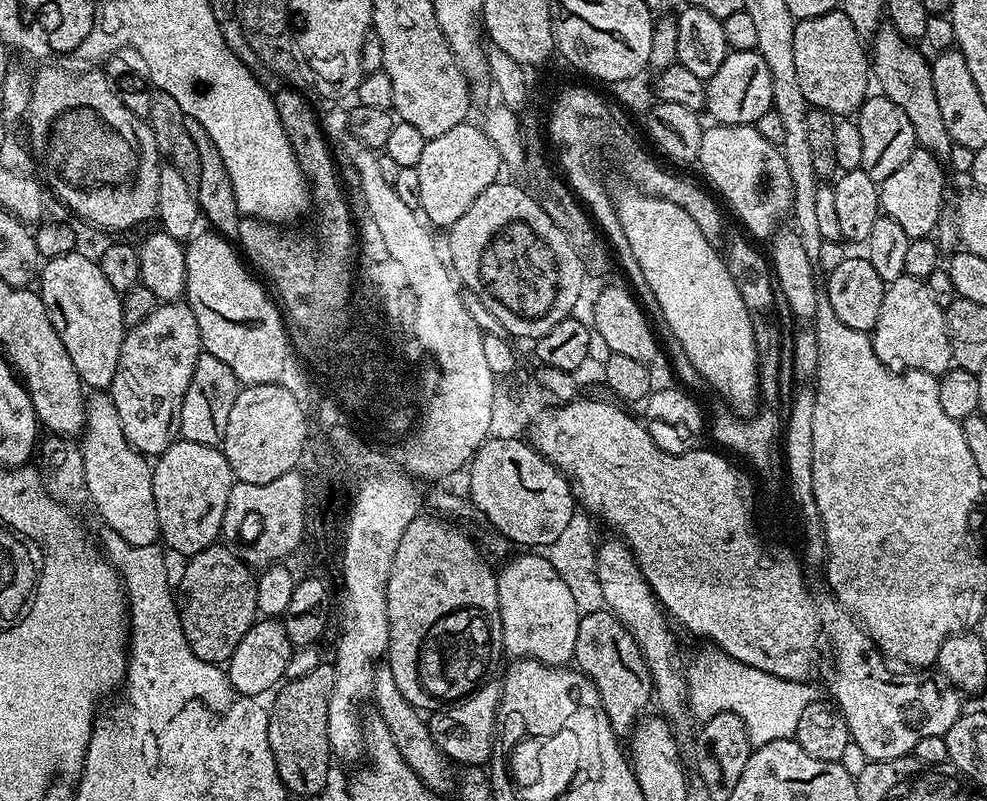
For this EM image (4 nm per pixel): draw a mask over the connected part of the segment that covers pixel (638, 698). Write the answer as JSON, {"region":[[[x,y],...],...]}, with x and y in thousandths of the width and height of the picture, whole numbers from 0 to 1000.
{"region":[[[615,762],[594,767],[586,777],[586,801],[582,829],[587,838],[599,849],[606,861],[608,883],[611,884],[618,906],[626,916],[639,915],[645,899],[653,893],[652,884],[662,873],[661,843],[655,821],[642,801],[638,787]]]}

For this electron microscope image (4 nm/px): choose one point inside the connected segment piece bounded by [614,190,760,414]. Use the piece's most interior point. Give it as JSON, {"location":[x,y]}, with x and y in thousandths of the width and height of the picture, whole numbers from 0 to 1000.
{"location":[698,345]}

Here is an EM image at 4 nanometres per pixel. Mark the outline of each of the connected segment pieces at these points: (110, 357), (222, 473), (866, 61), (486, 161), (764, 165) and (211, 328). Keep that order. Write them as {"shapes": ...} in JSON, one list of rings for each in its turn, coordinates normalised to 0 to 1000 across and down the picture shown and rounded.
{"shapes":[[[[78,312],[71,317],[56,320],[53,325],[48,326],[39,341],[39,363],[43,377],[47,382],[47,392],[51,392],[51,402],[55,402],[55,412],[59,417],[59,422],[63,422],[63,432],[67,432],[67,442],[71,442],[71,452],[75,452],[75,462],[79,462],[79,472],[85,478],[86,486],[109,487],[112,486],[113,482],[116,462],[120,462],[120,442],[124,442],[124,427],[126,426],[126,416],[128,413],[128,406],[125,400],[124,370],[123,366],[116,362],[116,357],[111,357],[111,352],[107,352],[100,328],[98,328],[94,321],[92,325],[91,321],[84,320],[83,315],[84,313]]],[[[179,547],[154,579],[162,674],[170,678],[183,697],[215,683],[227,658],[229,627],[236,603],[235,588],[222,558]]],[[[851,11],[827,22],[807,26],[804,37],[804,85],[809,109],[819,131],[832,135],[848,147],[866,141],[879,124],[881,111],[881,72],[859,20]]],[[[471,152],[452,162],[452,167],[444,167],[431,174],[428,197],[424,197],[424,247],[425,263],[435,281],[443,280],[447,287],[458,283],[472,262],[476,262],[476,252],[492,237],[492,232],[504,228],[503,220],[509,211],[509,201],[501,177],[490,166],[489,159]]],[[[722,154],[714,159],[708,205],[714,222],[729,238],[728,248],[735,256],[738,253],[743,267],[754,278],[753,288],[759,296],[777,301],[786,293],[793,281],[790,278],[801,271],[802,223],[800,212],[796,212],[796,197],[793,189],[776,177],[763,156]]],[[[218,287],[210,288],[200,288],[189,301],[186,312],[190,348],[188,377],[197,387],[197,397],[201,397],[204,436],[217,442],[217,447],[229,452],[229,457],[237,462],[244,481],[281,478],[285,471],[290,442],[294,437],[294,416],[290,408],[289,396],[278,378],[277,371],[270,363],[268,356],[253,338],[252,331],[245,323],[236,301],[224,295]]]]}

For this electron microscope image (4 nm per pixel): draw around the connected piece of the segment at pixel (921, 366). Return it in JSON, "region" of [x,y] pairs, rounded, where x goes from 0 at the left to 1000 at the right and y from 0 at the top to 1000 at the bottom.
{"region":[[[916,343],[897,358],[894,387],[881,418],[886,442],[906,464],[940,464],[951,472],[966,458],[957,386],[946,377],[939,353],[930,346]]]}

